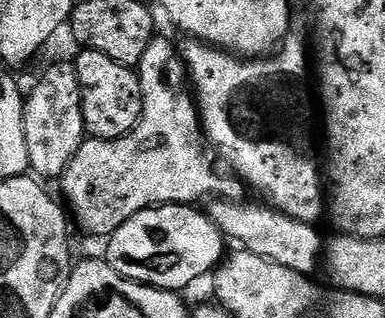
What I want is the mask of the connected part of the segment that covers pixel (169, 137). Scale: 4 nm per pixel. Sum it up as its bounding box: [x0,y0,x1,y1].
[62,34,212,232]

